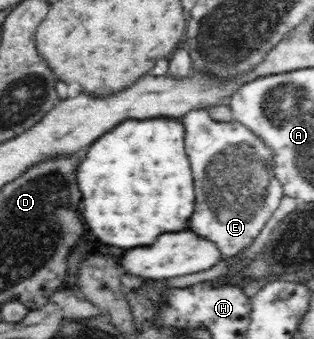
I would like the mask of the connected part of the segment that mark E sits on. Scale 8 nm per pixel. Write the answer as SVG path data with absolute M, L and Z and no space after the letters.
M208 109L189 111L179 121L185 127L185 151L189 155L195 179L195 213L191 215L189 227L199 237L203 235L215 244L225 259L237 256L253 244L284 196L283 186L275 178L271 167L273 152L239 121L214 121Z

